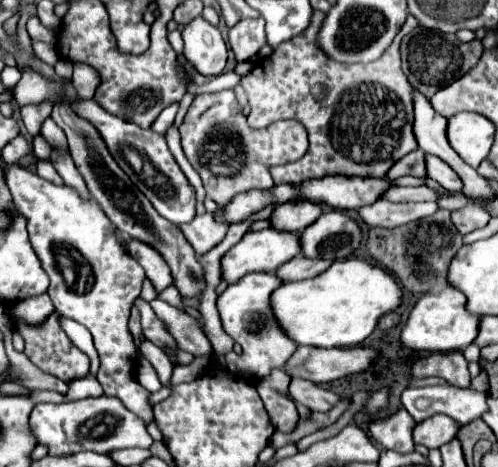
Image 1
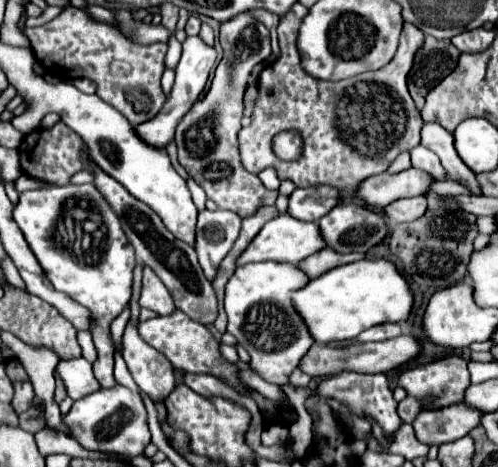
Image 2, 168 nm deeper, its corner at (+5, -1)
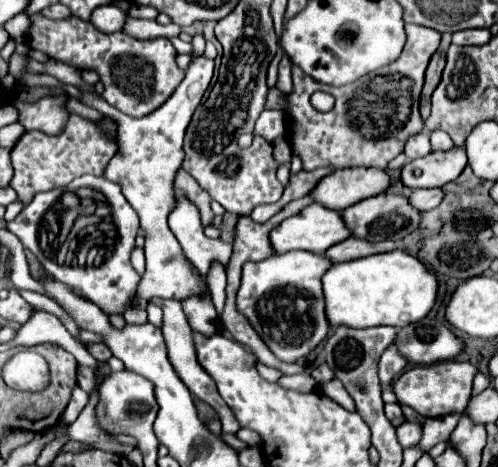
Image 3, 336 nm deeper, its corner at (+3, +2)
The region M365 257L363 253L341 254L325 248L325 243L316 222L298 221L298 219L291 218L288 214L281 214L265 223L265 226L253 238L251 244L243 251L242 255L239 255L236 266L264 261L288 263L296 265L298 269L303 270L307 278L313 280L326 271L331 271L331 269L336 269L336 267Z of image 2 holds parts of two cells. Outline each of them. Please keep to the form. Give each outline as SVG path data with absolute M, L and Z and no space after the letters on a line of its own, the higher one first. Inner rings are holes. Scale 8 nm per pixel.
M281 214L265 223L265 226L253 238L251 244L243 251L242 255L239 255L236 266L264 261L296 265L299 261L324 248L325 243L316 222L298 221L288 214Z
M324 248L316 251L313 255L309 255L306 259L299 261L296 266L298 269L303 270L307 278L313 280L323 275L326 271L331 271L331 269L336 269L336 267L365 257L363 253L341 254L337 253L337 251L332 251L332 249Z

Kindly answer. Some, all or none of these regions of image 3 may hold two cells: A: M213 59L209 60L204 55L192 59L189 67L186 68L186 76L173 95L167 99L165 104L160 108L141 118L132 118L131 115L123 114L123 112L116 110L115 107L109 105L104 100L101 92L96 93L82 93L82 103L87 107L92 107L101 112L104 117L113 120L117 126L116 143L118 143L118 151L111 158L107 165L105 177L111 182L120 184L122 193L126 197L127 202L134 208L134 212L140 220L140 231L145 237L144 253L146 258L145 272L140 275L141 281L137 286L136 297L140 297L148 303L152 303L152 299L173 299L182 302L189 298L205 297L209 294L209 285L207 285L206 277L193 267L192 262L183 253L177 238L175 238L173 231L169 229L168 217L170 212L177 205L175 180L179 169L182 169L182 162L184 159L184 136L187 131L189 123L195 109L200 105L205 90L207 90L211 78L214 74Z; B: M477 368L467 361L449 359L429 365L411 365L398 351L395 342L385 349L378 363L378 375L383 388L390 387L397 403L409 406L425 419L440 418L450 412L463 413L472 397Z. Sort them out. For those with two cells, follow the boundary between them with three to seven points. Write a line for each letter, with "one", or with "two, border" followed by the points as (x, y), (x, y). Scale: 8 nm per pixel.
A: one
B: two, border (411, 365), (399, 375), (390, 386)

